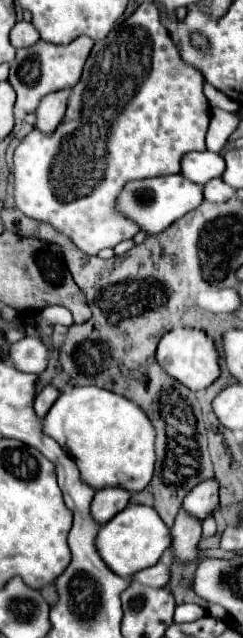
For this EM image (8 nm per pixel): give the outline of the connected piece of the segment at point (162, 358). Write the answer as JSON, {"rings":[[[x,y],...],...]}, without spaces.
{"rings":[[[172,329],[168,335],[164,335],[156,349],[156,361],[158,365],[178,383],[188,387],[190,391],[202,391],[208,385],[212,385],[220,375],[218,365],[218,351],[214,343],[208,339],[208,335],[200,329]]]}

